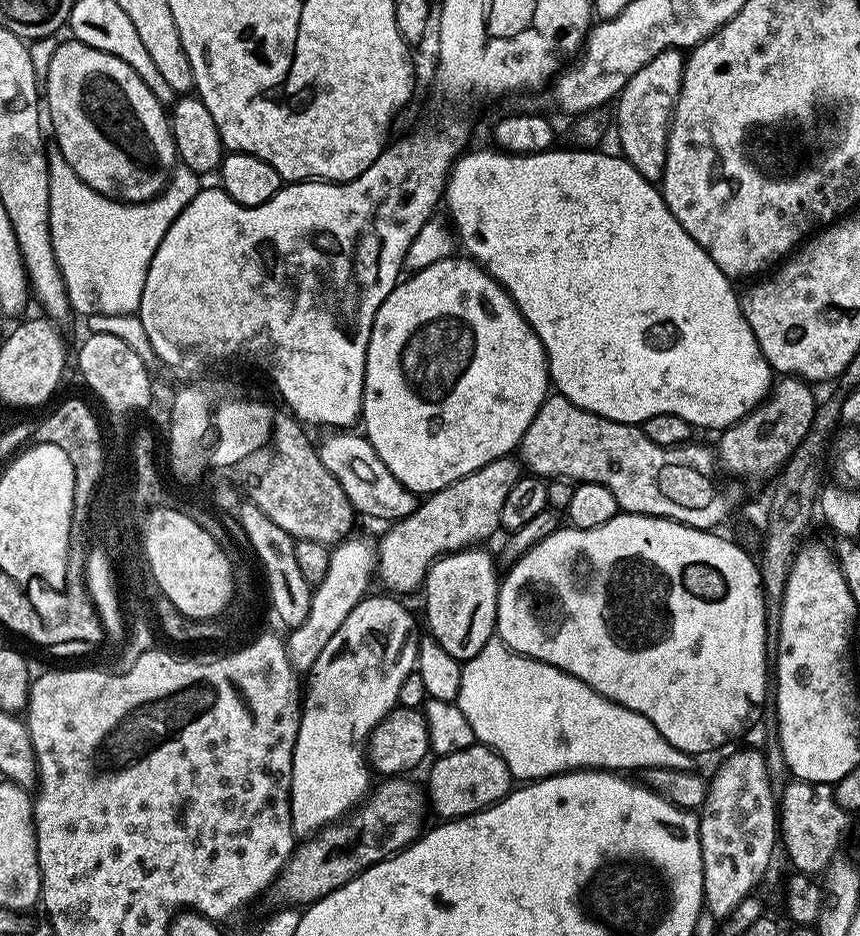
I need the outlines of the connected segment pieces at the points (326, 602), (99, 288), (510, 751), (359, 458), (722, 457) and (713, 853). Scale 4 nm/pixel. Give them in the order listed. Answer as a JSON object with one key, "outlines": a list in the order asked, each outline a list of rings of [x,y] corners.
{"outlines":[[[[359,534],[351,538],[341,540],[330,551],[330,570],[326,570],[326,578],[318,582],[312,589],[312,601],[310,612],[306,614],[306,622],[291,629],[287,633],[288,657],[292,667],[297,673],[307,674],[311,672],[314,662],[318,662],[318,654],[326,647],[326,642],[334,638],[338,626],[346,622],[346,614],[358,606],[358,602],[369,595],[368,583],[374,580],[376,570],[377,545],[368,540],[363,540]]],[[[59,150],[50,156],[50,226],[54,254],[58,258],[58,266],[64,275],[68,297],[72,303],[73,313],[81,317],[90,315],[130,315],[139,313],[142,302],[142,286],[146,286],[146,270],[150,270],[150,262],[154,258],[154,250],[162,246],[162,238],[166,238],[166,230],[174,226],[174,218],[190,206],[190,202],[202,187],[201,177],[194,170],[180,166],[173,172],[168,185],[154,200],[141,204],[125,204],[122,200],[112,200],[108,196],[98,194],[62,158]]],[[[498,638],[488,640],[474,658],[466,661],[461,672],[455,704],[466,714],[466,722],[470,722],[477,741],[493,748],[517,781],[545,780],[547,776],[577,770],[611,770],[621,774],[628,774],[631,768],[693,771],[693,757],[678,750],[678,746],[670,746],[670,742],[658,734],[650,718],[642,718],[642,714],[598,694],[598,690],[586,686],[586,682],[546,662],[510,651]]],[[[336,430],[324,441],[319,441],[318,451],[322,458],[322,466],[338,478],[338,486],[346,492],[353,508],[361,517],[369,516],[372,520],[388,520],[395,522],[404,520],[416,509],[418,497],[415,492],[406,490],[390,470],[386,470],[386,462],[378,458],[374,446],[370,446],[368,437],[352,430]]],[[[785,375],[773,383],[764,403],[760,404],[750,414],[746,414],[737,424],[730,425],[719,433],[720,448],[718,447],[718,464],[724,468],[737,481],[764,480],[767,476],[775,477],[783,469],[784,463],[794,454],[794,450],[806,438],[806,434],[812,429],[814,414],[818,397],[812,393],[813,385],[807,380],[801,380],[799,376]]],[[[740,748],[737,752],[732,752],[716,768],[712,780],[707,781],[708,793],[704,799],[704,805],[698,809],[698,819],[700,821],[700,849],[702,850],[702,870],[704,871],[704,908],[706,912],[715,918],[726,918],[747,896],[753,895],[757,890],[756,883],[764,876],[764,871],[768,868],[768,863],[772,860],[772,847],[778,844],[778,796],[774,791],[771,778],[767,772],[767,762],[764,752],[759,748]]]]}

